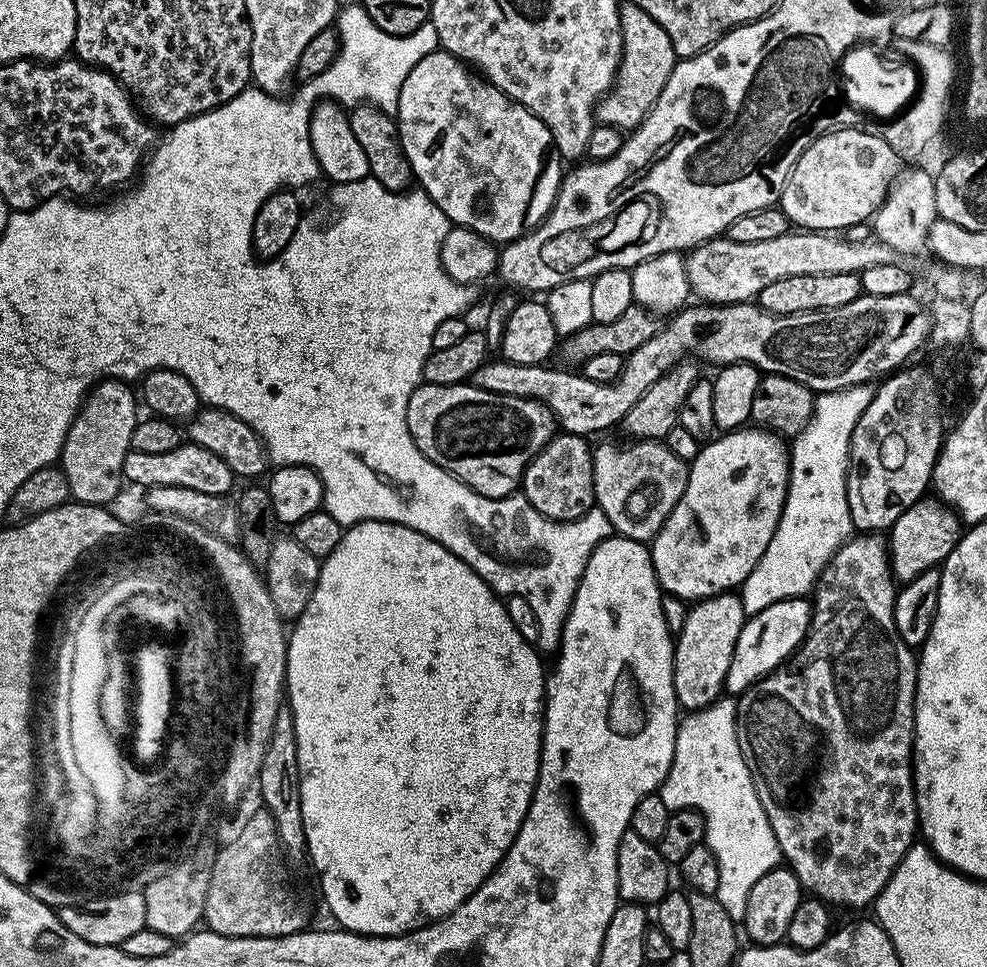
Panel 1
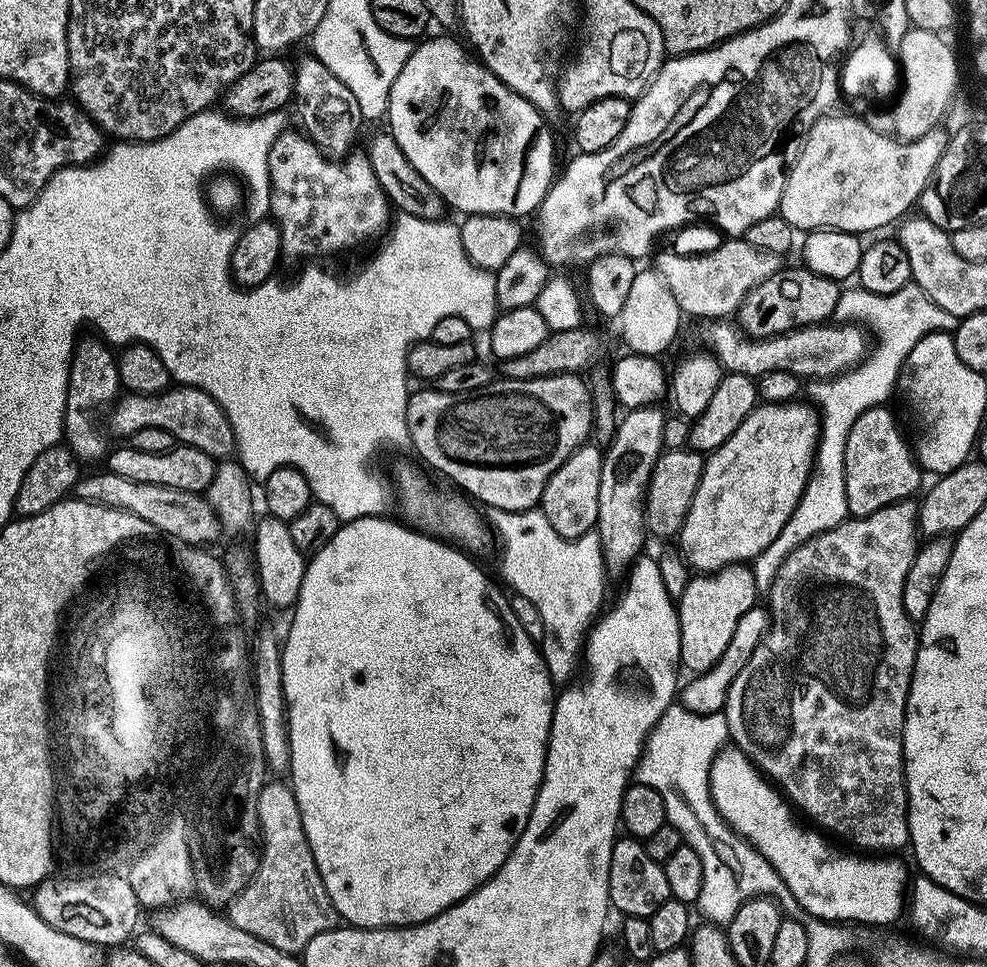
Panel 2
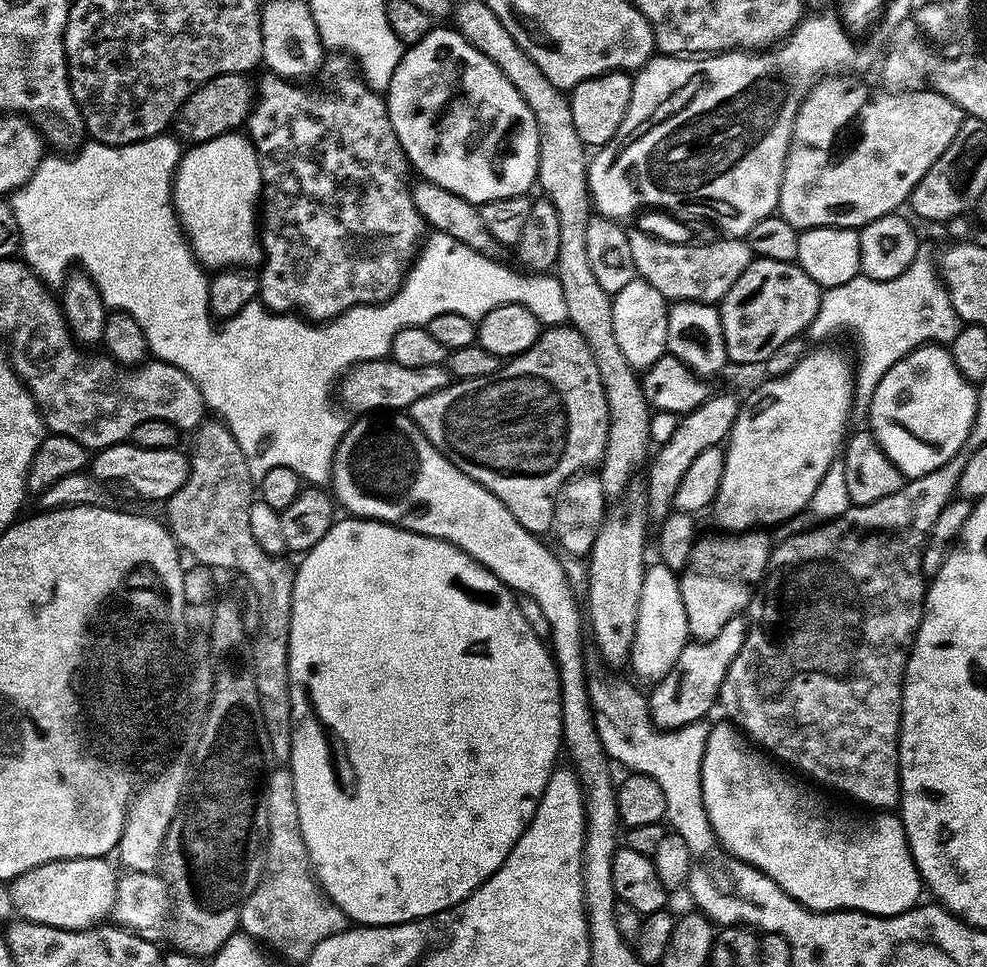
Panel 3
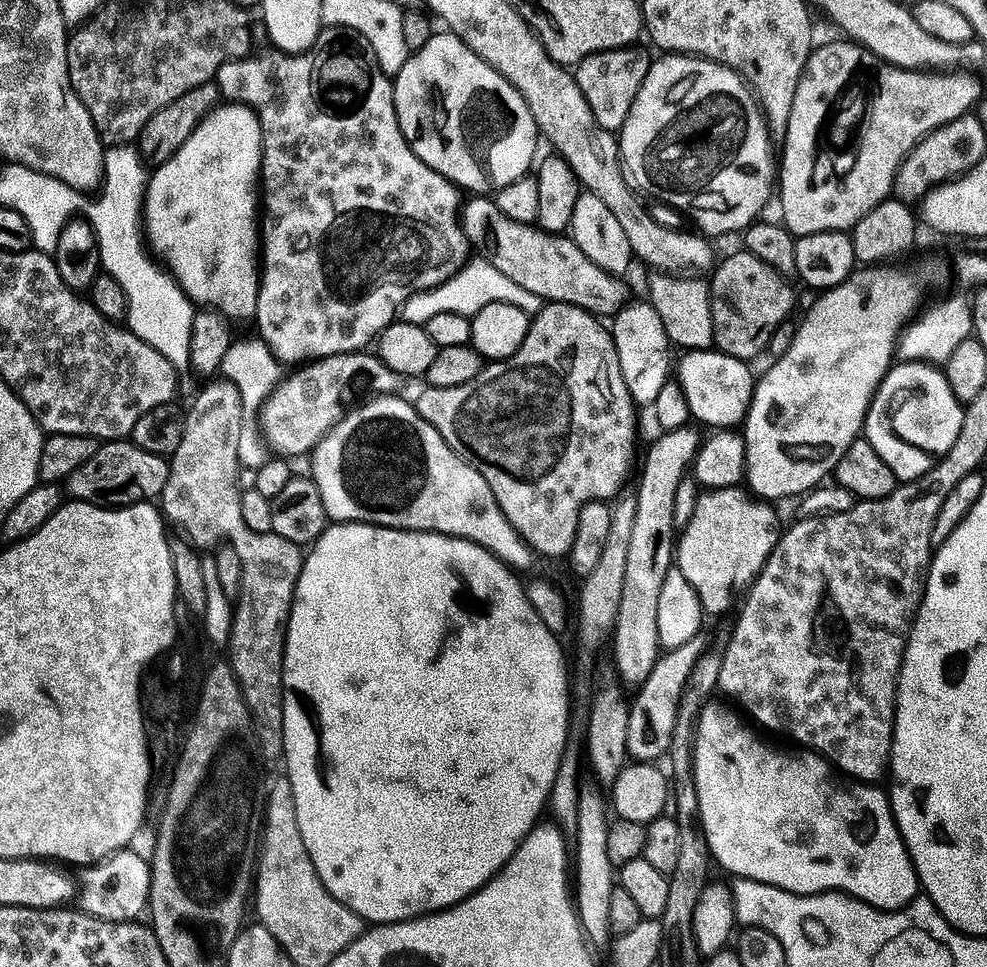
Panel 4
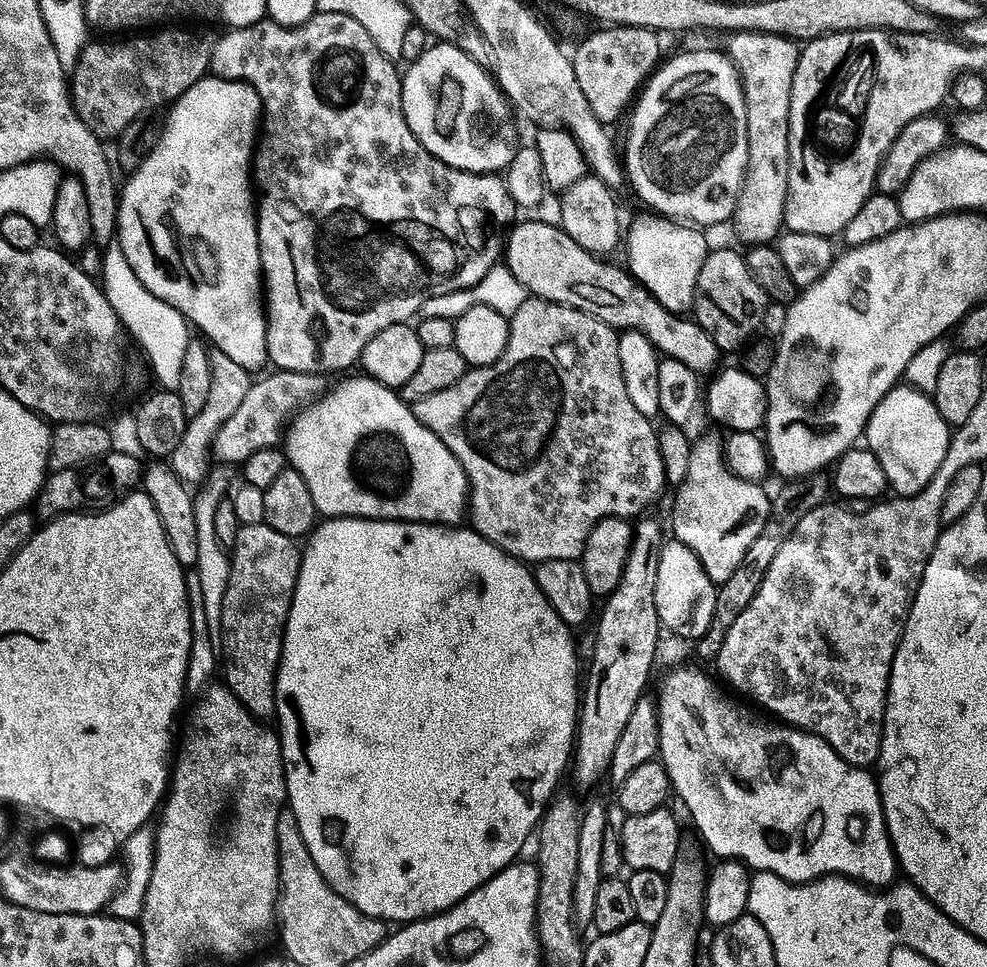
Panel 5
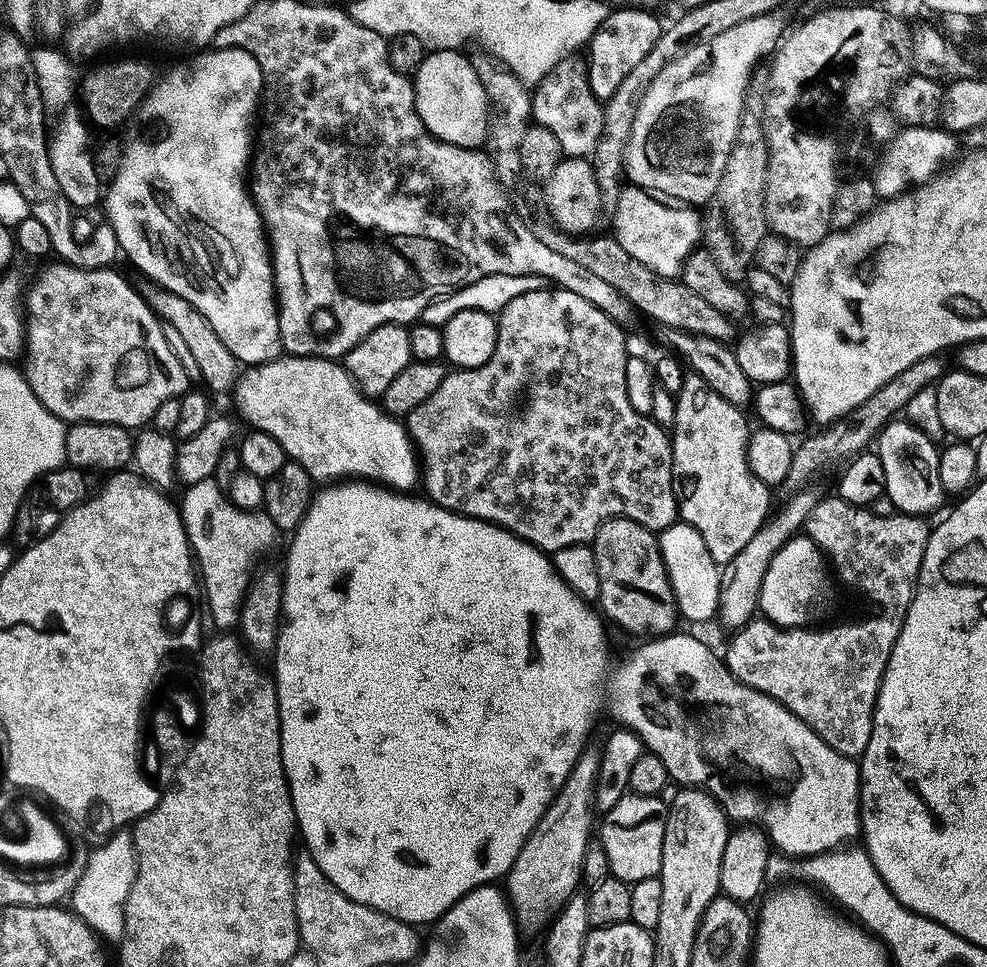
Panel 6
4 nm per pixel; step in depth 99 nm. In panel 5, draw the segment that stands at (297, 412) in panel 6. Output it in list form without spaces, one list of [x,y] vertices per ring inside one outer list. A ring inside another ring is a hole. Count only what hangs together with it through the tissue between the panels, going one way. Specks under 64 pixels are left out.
[[[359,378],[360,380],[348,380],[340,388],[340,416],[332,408],[318,408],[312,406],[301,415],[300,421],[291,428],[286,436],[286,455],[288,463],[296,469],[302,478],[306,478],[306,486],[310,486],[310,495],[314,497],[314,506],[317,513],[324,518],[351,518],[353,520],[399,520],[405,524],[430,524],[433,526],[456,526],[465,519],[470,508],[470,485],[468,475],[464,468],[456,461],[454,454],[444,442],[416,417],[410,404],[403,399],[399,391],[379,384],[371,378]]]

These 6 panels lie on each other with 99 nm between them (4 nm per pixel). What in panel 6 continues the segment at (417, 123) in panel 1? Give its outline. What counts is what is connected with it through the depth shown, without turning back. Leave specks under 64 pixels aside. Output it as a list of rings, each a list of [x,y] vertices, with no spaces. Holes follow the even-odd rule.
[[[433,51],[427,57],[424,65],[414,78],[416,86],[416,105],[425,126],[442,142],[453,144],[459,148],[474,148],[477,150],[485,147],[484,143],[490,140],[490,105],[488,92],[476,73],[471,59],[459,51],[441,52]]]

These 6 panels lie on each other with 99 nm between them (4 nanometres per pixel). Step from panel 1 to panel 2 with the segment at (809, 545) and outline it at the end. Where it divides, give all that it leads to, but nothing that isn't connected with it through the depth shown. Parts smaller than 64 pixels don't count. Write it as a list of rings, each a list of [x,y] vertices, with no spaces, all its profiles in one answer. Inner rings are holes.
[[[915,282],[898,290],[898,294],[889,296],[870,294],[859,286],[853,288],[853,292],[845,291],[841,295],[836,316],[841,321],[855,322],[870,330],[875,339],[876,336],[880,339],[880,345],[877,348],[875,345],[864,363],[857,364],[851,372],[817,383],[813,387],[816,389],[813,390],[811,399],[822,413],[820,451],[816,453],[816,467],[812,469],[812,477],[798,510],[794,510],[794,518],[786,522],[786,530],[778,534],[778,539],[770,546],[770,550],[766,550],[754,562],[756,587],[760,590],[771,589],[786,558],[794,554],[794,550],[816,536],[834,530],[849,519],[846,502],[846,442],[850,438],[854,422],[858,422],[858,418],[862,418],[862,414],[866,414],[871,408],[889,403],[892,391],[895,393],[901,382],[904,365],[920,340],[932,332],[955,333],[958,327],[957,317],[946,314],[946,310],[939,308]]]

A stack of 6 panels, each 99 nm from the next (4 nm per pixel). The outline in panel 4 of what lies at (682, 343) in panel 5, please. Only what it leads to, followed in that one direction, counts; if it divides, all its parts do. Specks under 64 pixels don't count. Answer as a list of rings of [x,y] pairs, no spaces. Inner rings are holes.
[[[472,198],[463,205],[462,215],[458,223],[464,229],[464,237],[468,239],[469,245],[473,249],[484,250],[485,260],[492,264],[496,270],[505,274],[506,278],[515,282],[524,290],[536,294],[542,302],[556,303],[564,305],[577,305],[586,309],[600,318],[615,317],[629,303],[628,288],[621,277],[612,276],[602,270],[597,264],[590,262],[586,254],[576,244],[575,240],[567,235],[552,235],[544,232],[543,229],[531,224],[519,224],[506,214],[502,214],[497,206],[495,199],[492,198]]]

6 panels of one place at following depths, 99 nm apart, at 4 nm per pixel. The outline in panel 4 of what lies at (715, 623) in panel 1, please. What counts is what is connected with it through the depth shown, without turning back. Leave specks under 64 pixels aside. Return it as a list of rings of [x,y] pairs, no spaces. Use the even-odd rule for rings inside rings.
[[[740,486],[714,488],[699,497],[690,524],[679,533],[674,564],[682,570],[682,574],[686,574],[686,582],[694,586],[694,594],[709,617],[724,616],[732,607],[735,609],[741,603],[742,597],[755,584],[766,562],[780,544],[780,516],[772,508],[775,507],[771,503],[753,498]]]

